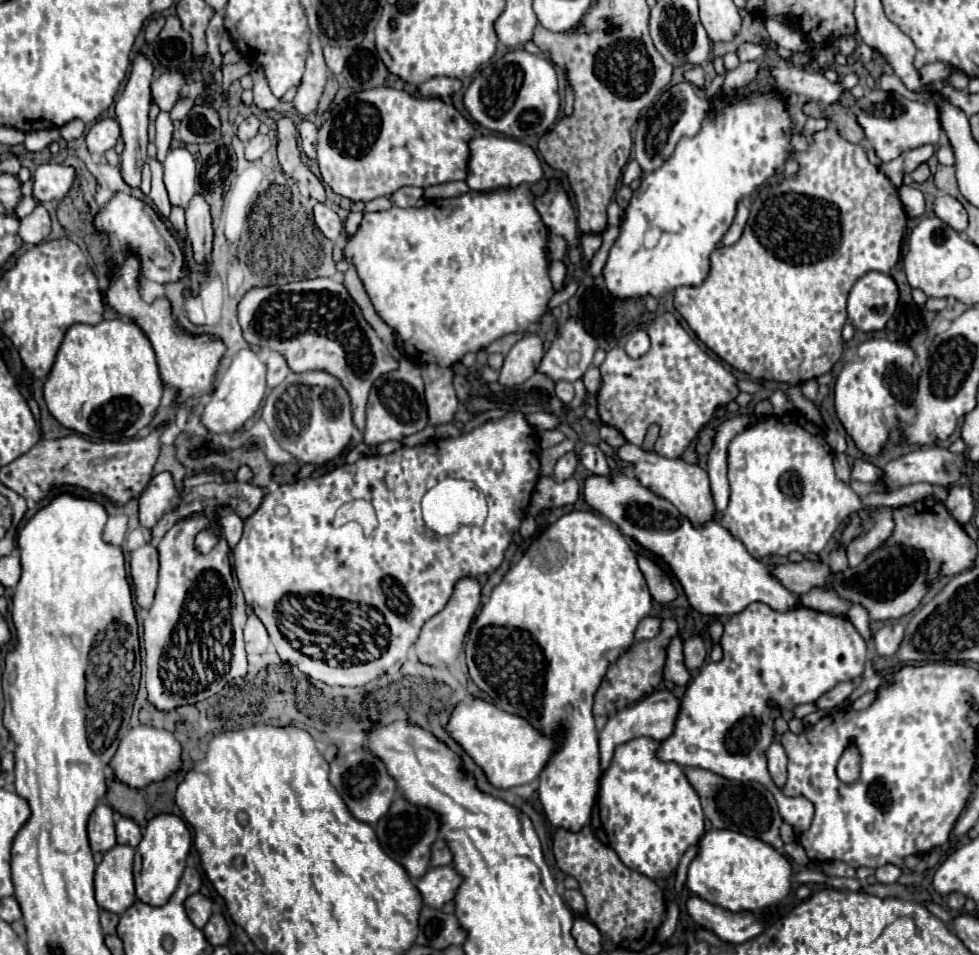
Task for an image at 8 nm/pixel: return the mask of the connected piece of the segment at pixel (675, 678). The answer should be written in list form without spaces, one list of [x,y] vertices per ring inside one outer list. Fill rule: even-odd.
[[[672,640],[666,650],[664,680],[674,682],[676,686],[686,686],[690,682],[690,672],[684,664],[684,648],[682,640]]]

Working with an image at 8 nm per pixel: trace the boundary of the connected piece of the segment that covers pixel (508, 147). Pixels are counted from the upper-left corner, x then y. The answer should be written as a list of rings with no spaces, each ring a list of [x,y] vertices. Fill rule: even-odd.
[[[480,136],[470,140],[470,162],[466,184],[476,192],[492,192],[498,188],[516,188],[520,184],[536,184],[542,178],[542,166],[536,152],[512,138]]]

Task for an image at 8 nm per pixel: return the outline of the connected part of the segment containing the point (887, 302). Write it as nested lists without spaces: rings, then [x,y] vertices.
[[[868,272],[850,290],[848,318],[856,330],[882,330],[898,304],[898,286],[890,274]]]

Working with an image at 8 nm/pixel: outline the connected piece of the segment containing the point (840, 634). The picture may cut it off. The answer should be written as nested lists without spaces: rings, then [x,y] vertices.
[[[758,602],[750,604],[744,612],[732,616],[724,624],[724,636],[720,644],[724,650],[724,658],[720,662],[708,662],[706,666],[702,666],[700,674],[688,686],[682,698],[674,734],[662,742],[658,758],[664,762],[676,762],[680,766],[704,768],[736,782],[764,784],[774,794],[782,818],[794,828],[794,832],[802,832],[812,822],[814,804],[803,796],[786,798],[772,782],[766,768],[766,748],[774,740],[774,718],[778,716],[778,710],[772,710],[770,702],[792,710],[796,704],[816,702],[824,692],[832,690],[840,682],[860,680],[866,664],[866,642],[848,618],[828,616],[810,608],[776,612]]]

